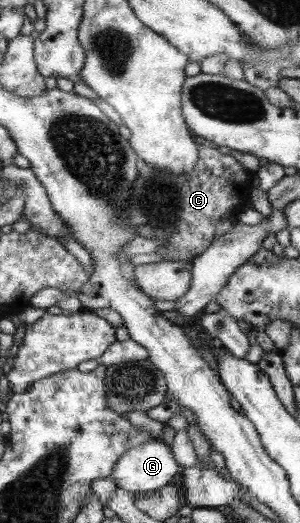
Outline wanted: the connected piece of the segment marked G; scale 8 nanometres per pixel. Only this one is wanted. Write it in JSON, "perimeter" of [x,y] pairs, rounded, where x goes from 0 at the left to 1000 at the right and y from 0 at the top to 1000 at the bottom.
{"perimeter":[[[507,839],[413,868],[380,893],[380,904],[367,914],[403,935],[463,946],[537,937],[540,931],[570,925],[570,920],[590,912],[590,904],[603,904],[603,895],[593,880],[580,876],[577,859],[537,841]]]}

